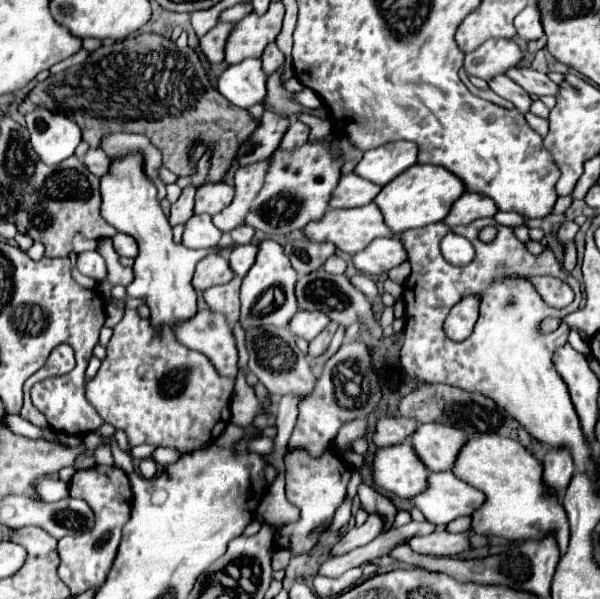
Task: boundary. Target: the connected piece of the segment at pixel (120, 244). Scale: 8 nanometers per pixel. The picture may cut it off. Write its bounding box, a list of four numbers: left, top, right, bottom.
[112,233,138,257]

